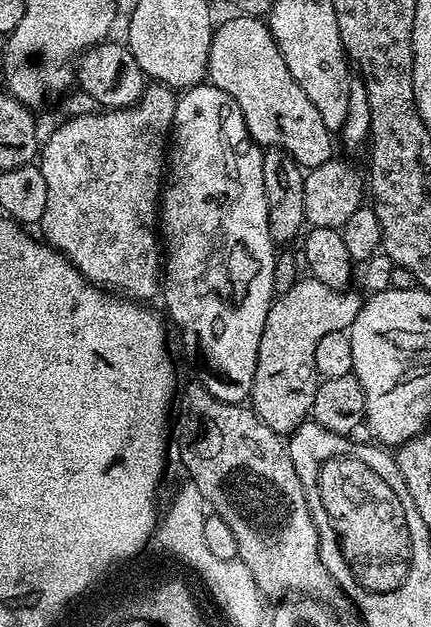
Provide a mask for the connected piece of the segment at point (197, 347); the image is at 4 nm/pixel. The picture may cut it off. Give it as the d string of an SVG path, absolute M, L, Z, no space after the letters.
M204 83L191 89L184 89L178 94L175 102L175 114L171 124L169 138L169 168L165 173L165 184L161 190L161 217L167 220L167 237L165 233L165 264L161 269L161 298L167 304L166 316L175 320L179 333L183 336L183 345L187 348L187 357L195 364L199 372L198 384L209 391L215 400L238 405L246 402L251 396L253 387L253 371L257 371L257 347L261 347L261 331L265 331L265 319L276 296L273 289L273 267L277 254L277 246L269 235L269 215L265 203L265 182L261 176L261 159L263 149L256 145L245 127L245 119L241 115L241 107L225 91L215 85Z

